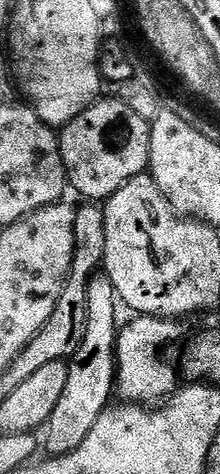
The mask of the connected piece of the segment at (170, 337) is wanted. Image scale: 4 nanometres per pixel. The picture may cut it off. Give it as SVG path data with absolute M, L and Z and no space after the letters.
M137 315L125 328L123 325L119 329L116 338L116 392L121 401L156 406L167 401L176 391L177 365L164 357L164 351L171 344L179 345L185 339L183 330L176 324L179 323L172 318Z

